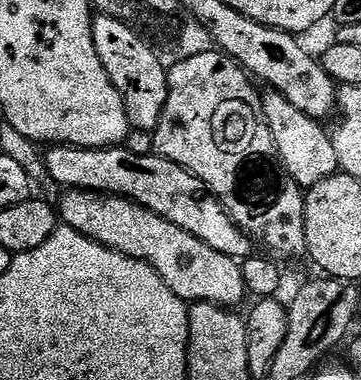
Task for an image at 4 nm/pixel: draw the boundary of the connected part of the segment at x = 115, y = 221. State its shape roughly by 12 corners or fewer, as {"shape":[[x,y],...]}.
{"shape":[[67,190],[62,225],[235,308],[243,267],[116,194]]}

